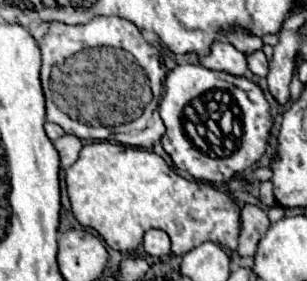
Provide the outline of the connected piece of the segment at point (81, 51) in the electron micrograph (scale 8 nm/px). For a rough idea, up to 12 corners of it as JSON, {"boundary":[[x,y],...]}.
{"boundary":[[120,17],[50,23],[46,119],[152,149],[166,69]]}

